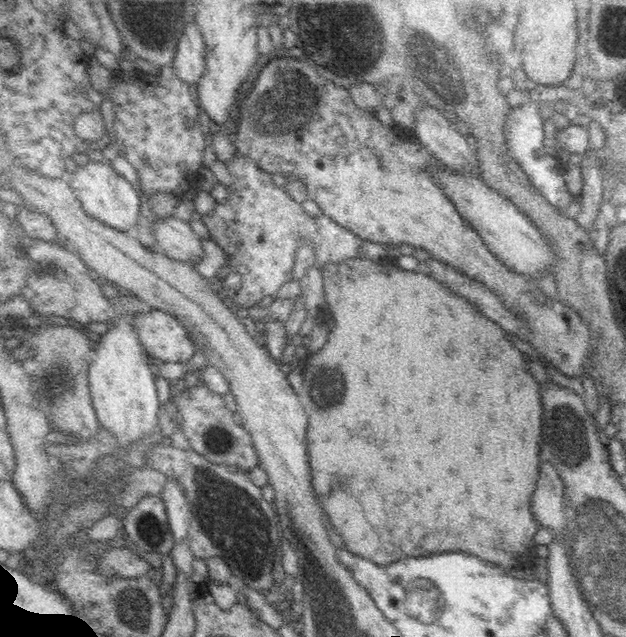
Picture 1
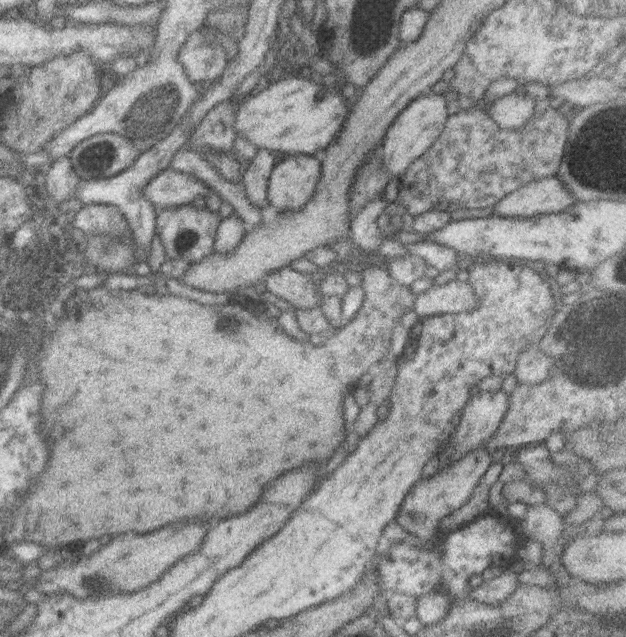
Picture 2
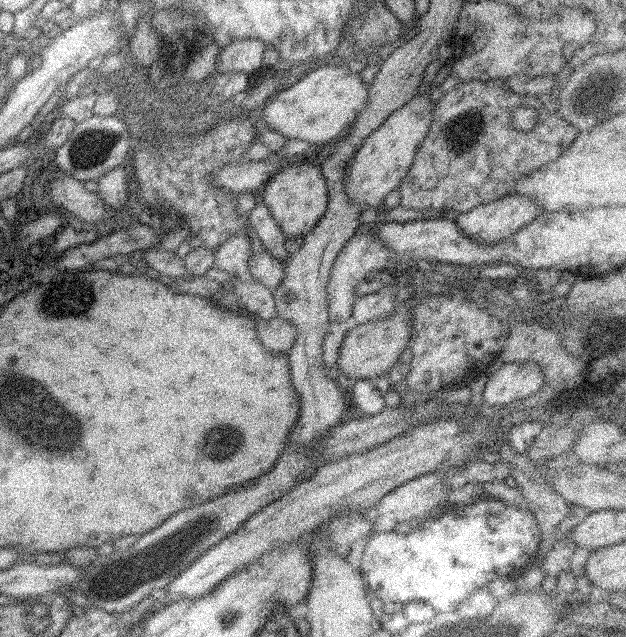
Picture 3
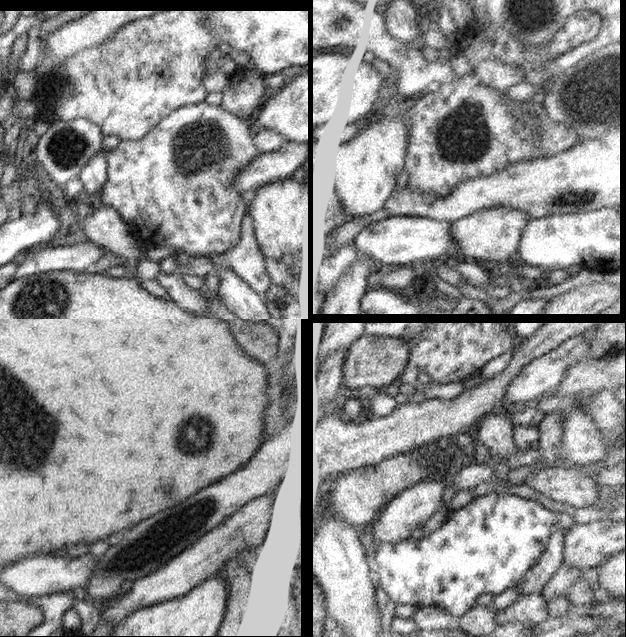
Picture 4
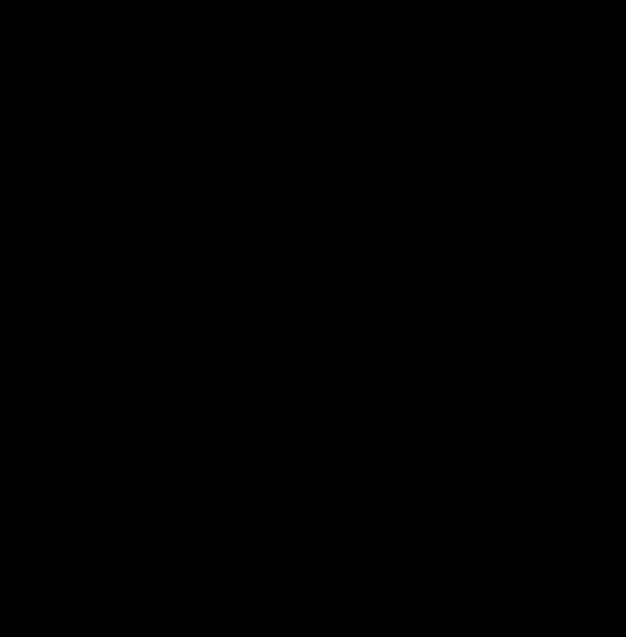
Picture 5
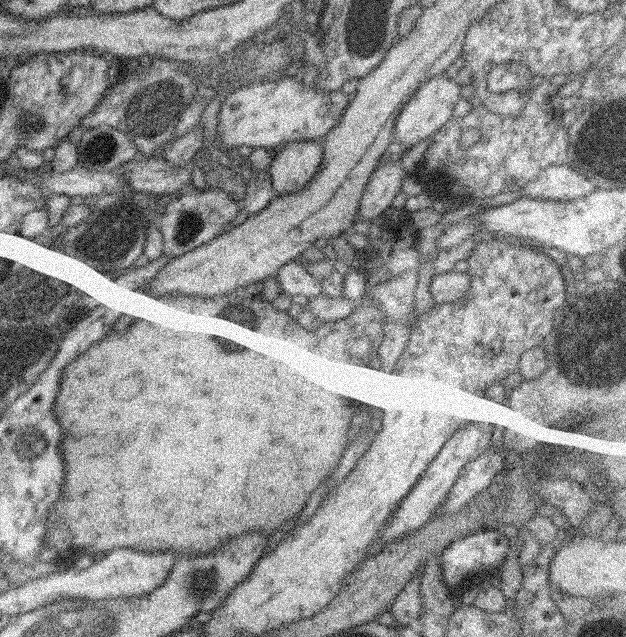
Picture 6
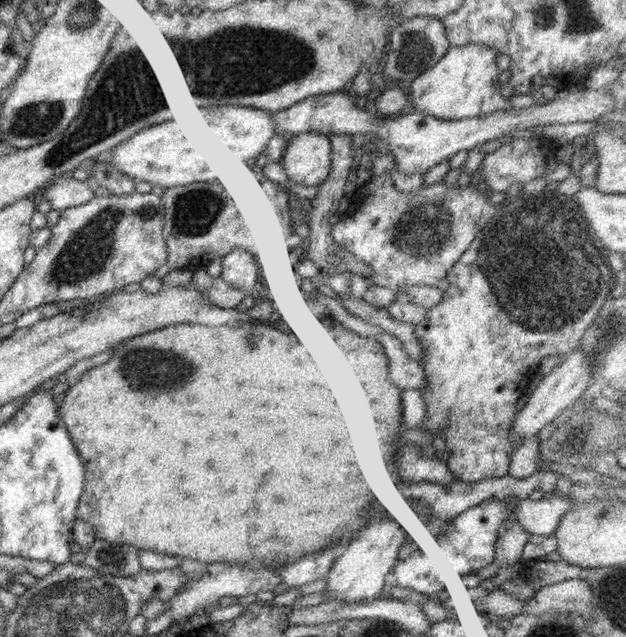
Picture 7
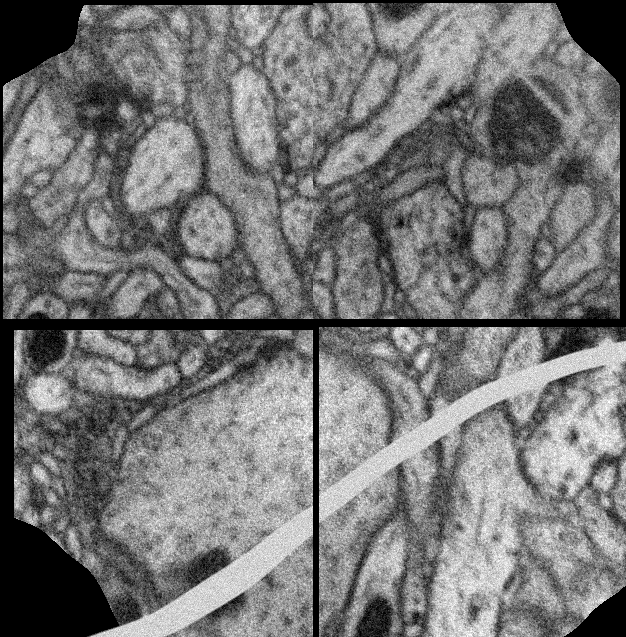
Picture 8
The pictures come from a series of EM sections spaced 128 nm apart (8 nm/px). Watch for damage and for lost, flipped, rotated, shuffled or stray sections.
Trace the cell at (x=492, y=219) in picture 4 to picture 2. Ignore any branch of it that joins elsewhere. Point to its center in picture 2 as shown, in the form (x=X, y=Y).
(x=546, y=196)

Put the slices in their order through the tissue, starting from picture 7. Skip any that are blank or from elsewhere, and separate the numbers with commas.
7, 1, 6, 2, 8, 3, 4

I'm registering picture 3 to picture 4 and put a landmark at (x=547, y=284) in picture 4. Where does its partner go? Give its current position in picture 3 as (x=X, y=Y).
(x=543, y=287)

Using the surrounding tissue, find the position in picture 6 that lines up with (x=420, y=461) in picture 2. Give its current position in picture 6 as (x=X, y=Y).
(x=416, y=475)

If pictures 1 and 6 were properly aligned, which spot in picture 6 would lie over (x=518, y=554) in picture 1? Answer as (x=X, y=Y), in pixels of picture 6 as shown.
(x=76, y=540)

